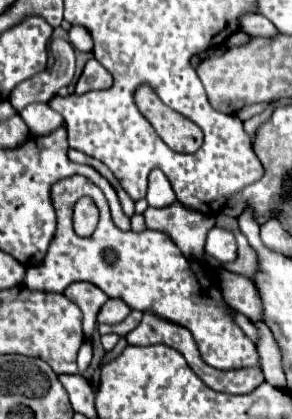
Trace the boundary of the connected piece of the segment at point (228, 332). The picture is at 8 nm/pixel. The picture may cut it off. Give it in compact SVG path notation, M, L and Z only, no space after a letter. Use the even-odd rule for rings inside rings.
M70 176L64 178L60 182L56 182L52 186L52 204L56 210L56 234L52 244L48 246L46 256L42 258L40 264L30 266L26 270L26 278L24 278L24 286L28 286L30 290L56 290L62 292L68 284L72 282L92 282L94 286L98 286L100 290L104 290L104 294L108 294L108 298L120 298L126 304L144 304L146 310L158 310L158 314L170 322L178 322L180 326L188 328L196 340L196 346L200 350L200 358L219 370L230 370L236 368L244 368L244 366L258 366L258 358L256 358L256 348L254 342L234 324L234 320L228 316L226 312L226 302L222 300L222 293L219 288L217 276L211 269L206 267L198 260L186 260L182 256L182 252L176 248L176 244L166 236L160 234L156 230L144 230L144 232L122 232L116 230L116 226L112 226L112 218L108 214L108 202L104 202L104 194L100 194L100 188L92 186L92 182L88 182L88 178L84 176ZM82 196L90 196L94 200L94 204L100 210L100 220L98 226L94 230L94 234L90 238L80 238L74 228L72 228L72 210L76 200L80 200ZM112 250L114 252L114 260L106 262L104 260L104 252Z

